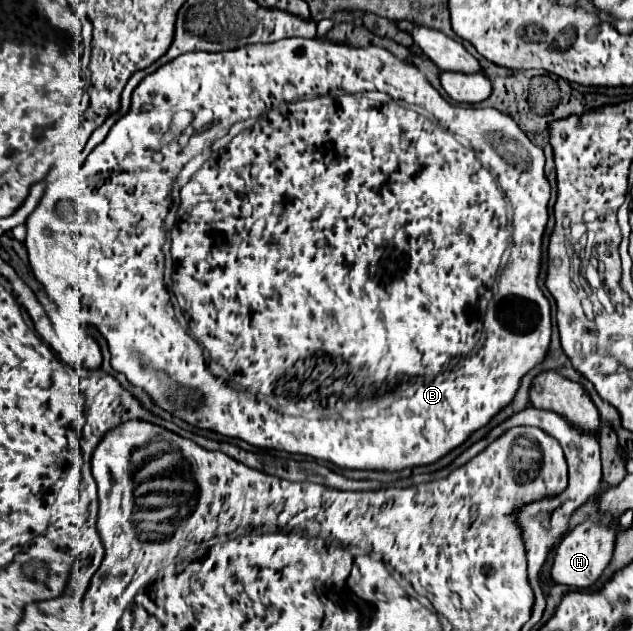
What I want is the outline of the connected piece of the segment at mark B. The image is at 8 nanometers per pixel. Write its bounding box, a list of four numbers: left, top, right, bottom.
[24,38,552,470]

